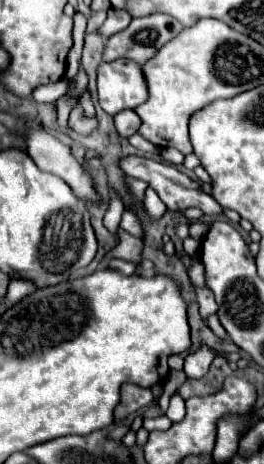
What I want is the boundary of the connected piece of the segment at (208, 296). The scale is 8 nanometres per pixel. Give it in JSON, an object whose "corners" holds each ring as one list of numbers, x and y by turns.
{"corners":[[195,287,195,291,201,318,207,324,208,316,216,313,219,307,215,302,212,291,208,287]]}

